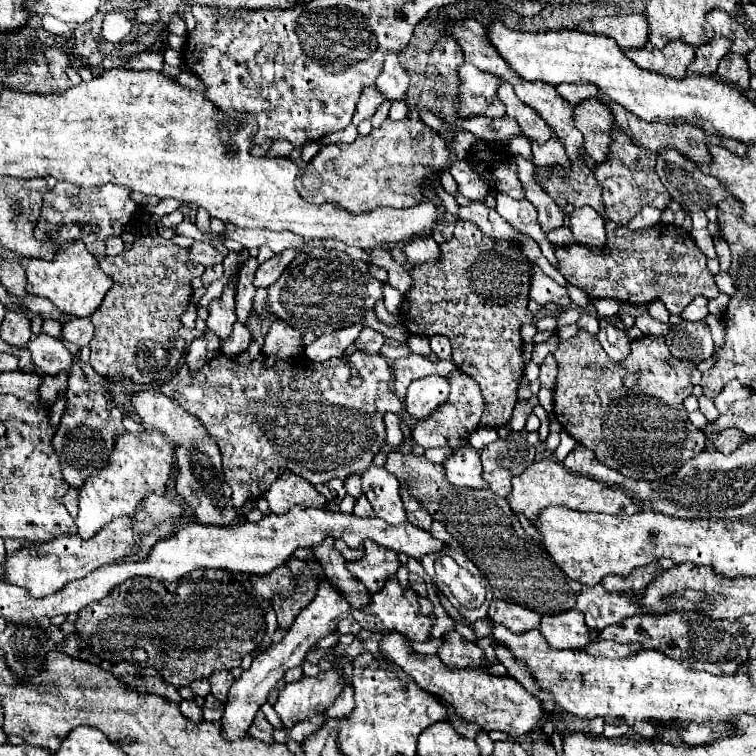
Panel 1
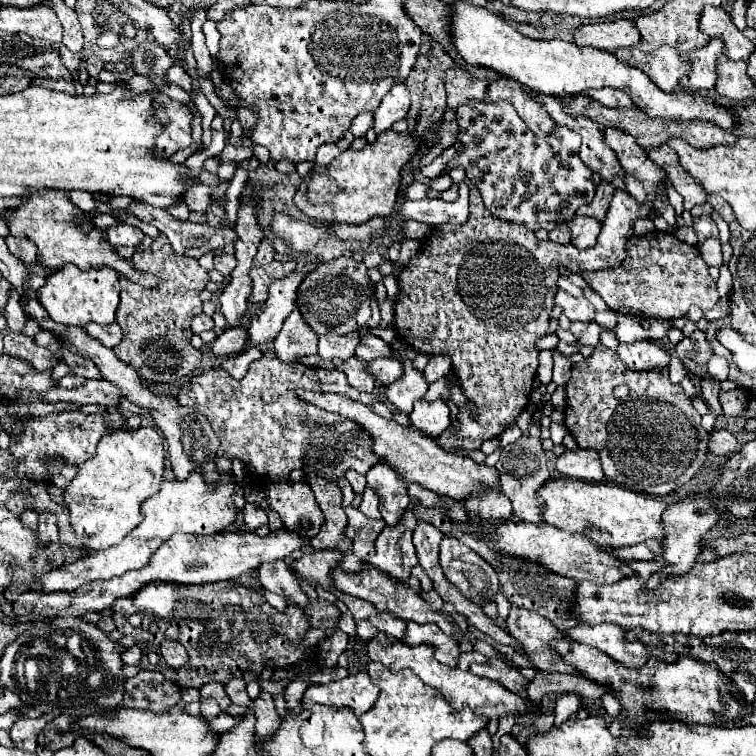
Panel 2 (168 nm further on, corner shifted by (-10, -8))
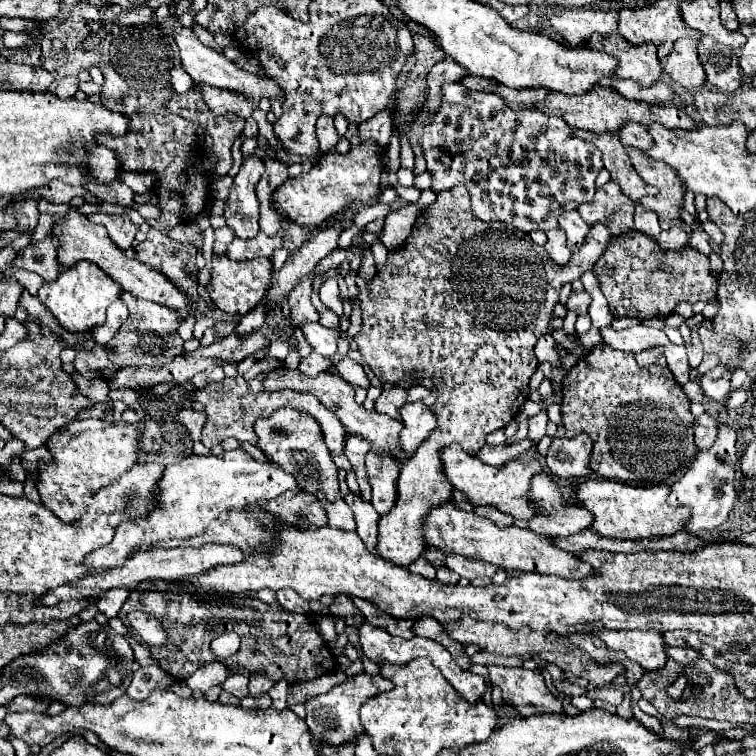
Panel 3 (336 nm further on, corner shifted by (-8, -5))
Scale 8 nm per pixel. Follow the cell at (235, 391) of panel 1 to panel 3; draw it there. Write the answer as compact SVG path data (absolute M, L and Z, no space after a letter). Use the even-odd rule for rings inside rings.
M242 374L234 376L234 378L224 378L222 382L212 382L206 388L194 390L190 394L184 396L190 402L202 402L204 404L204 414L206 414L206 424L202 428L202 436L200 442L206 448L212 448L216 444L220 444L224 438L236 438L240 442L250 442L250 444L258 444L258 436L254 432L254 422L258 418L268 418L272 416L272 412L290 406L296 408L300 412L310 414L312 418L316 418L316 422L320 424L320 430L324 434L324 440L330 448L330 452L334 456L342 456L344 454L344 440L346 440L346 428L338 422L338 418L328 412L328 408L324 408L314 396L310 394L300 394L300 392L292 392L292 390L280 390L280 392L268 392L264 388L264 376L260 374L254 380L246 380Z

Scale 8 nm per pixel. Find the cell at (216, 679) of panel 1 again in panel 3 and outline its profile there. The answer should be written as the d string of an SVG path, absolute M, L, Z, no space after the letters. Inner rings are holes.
M230 674L228 680L222 684L222 688L230 694L234 694L236 698L244 698L248 696L248 676L246 674Z

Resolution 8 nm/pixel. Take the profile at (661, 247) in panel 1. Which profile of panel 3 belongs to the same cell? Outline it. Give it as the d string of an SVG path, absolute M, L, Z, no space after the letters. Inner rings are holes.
M636 230L614 236L592 272L616 318L666 318L680 302L694 304L714 300L718 288L716 278L710 274L708 256L690 246L682 250L664 250L654 238Z

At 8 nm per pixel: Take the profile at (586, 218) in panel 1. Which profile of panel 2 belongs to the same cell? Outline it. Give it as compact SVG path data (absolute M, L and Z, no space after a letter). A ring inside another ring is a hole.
M578 215L568 221L568 227L572 231L572 245L578 249L594 247L596 237L602 229L600 221L596 221L594 217L578 217Z

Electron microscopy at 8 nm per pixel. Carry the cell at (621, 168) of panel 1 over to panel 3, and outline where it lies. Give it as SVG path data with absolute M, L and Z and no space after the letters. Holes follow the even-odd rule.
M454 186L440 192L436 202L418 214L404 246L390 252L384 270L366 284L368 290L360 290L364 326L354 342L372 372L382 382L402 382L414 374L414 378L432 380L438 390L436 404L432 406L438 416L438 428L402 466L396 506L390 514L380 516L378 522L376 554L402 568L408 568L424 552L424 522L432 506L436 506L436 502L446 502L452 494L452 486L448 486L444 474L440 474L438 450L458 442L464 452L476 456L490 432L508 426L508 422L516 418L530 396L530 376L538 368L534 344L538 336L546 334L550 328L552 308L558 302L560 288L592 270L612 238L608 222L594 224L586 242L572 254L570 262L558 266L550 258L542 258L542 246L532 242L528 234L502 222L482 222L472 214L470 206L466 186Z

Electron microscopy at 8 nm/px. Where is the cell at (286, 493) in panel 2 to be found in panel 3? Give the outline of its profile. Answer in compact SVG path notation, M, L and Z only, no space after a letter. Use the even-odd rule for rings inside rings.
M304 490L284 492L272 500L262 502L261 506L262 504L264 510L272 512L274 516L278 516L282 522L290 526L299 526L301 518L304 518L304 524L314 524L314 526L324 526L328 522L320 502Z

